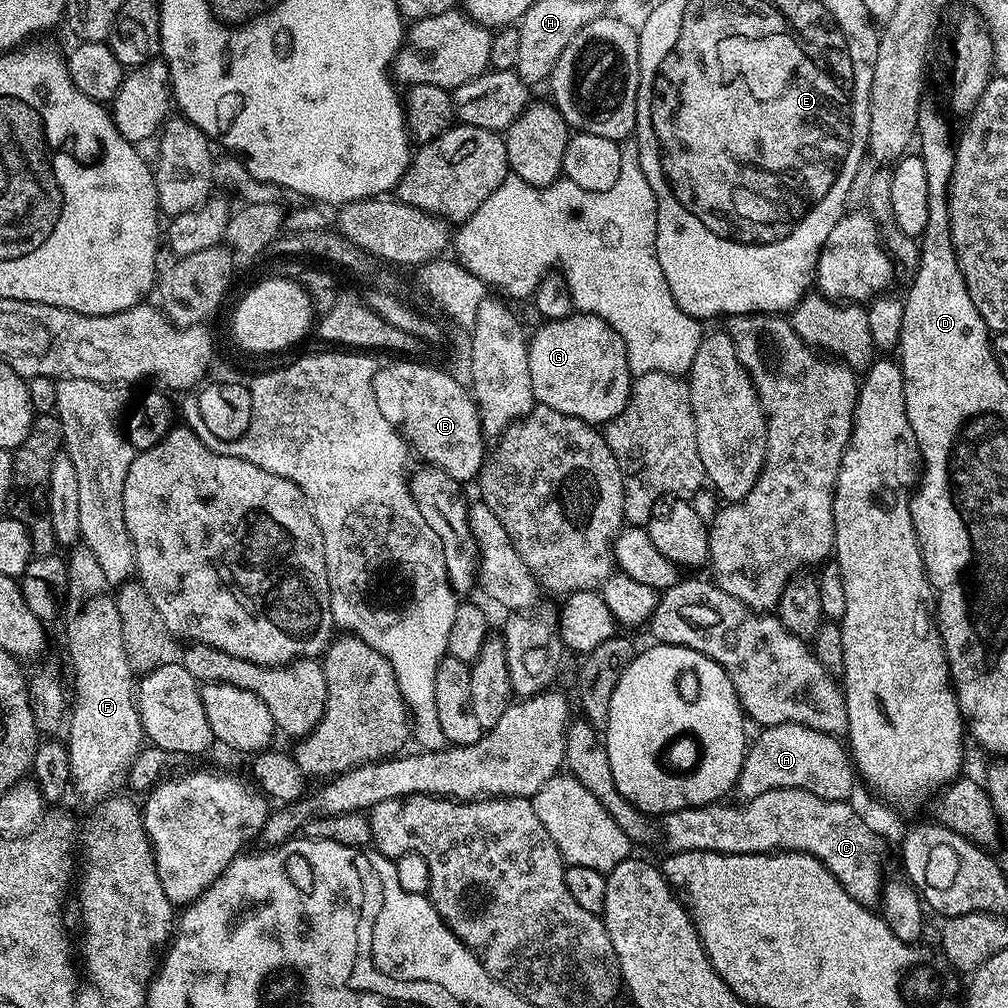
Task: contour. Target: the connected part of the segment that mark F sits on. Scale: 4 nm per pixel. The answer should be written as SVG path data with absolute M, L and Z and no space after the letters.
M83 546L73 547L67 553L66 563L68 588L62 601L62 620L64 616L64 640L68 643L68 660L72 663L70 715L66 720L70 788L73 793L76 791L78 799L96 806L119 789L116 787L119 786L120 780L122 784L122 779L132 761L139 755L146 737L144 728L140 725L140 711L136 709L134 673L122 646L122 618L118 614L116 597L110 591L106 570L102 570L98 558L94 558L94 554Z

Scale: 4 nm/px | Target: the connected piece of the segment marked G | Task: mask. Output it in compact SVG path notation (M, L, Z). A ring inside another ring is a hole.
M569 314L563 320L545 319L540 329L536 333L531 333L528 342L528 357L530 358L530 382L536 395L537 404L544 404L550 410L558 410L561 414L570 414L570 418L582 418L582 422L593 426L603 426L612 420L626 406L628 396L632 393L632 381L634 379L632 371L628 369L628 359L626 358L626 346L622 342L620 335L609 326L606 321L591 314Z

